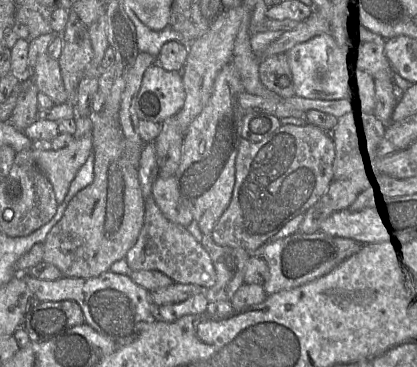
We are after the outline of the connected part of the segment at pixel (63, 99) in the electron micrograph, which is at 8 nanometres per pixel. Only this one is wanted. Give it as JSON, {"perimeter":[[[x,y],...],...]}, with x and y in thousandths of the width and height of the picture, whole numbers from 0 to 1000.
{"perimeter":[[[115,144],[91,158],[74,191],[74,207],[91,245],[113,256],[129,283],[153,283],[163,275],[139,163]]]}

